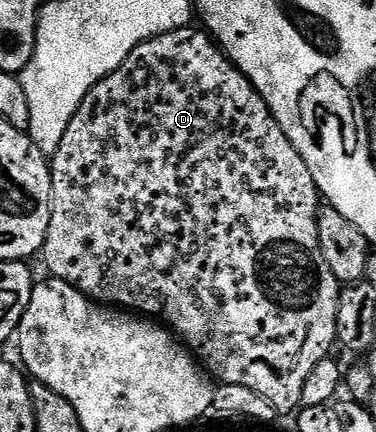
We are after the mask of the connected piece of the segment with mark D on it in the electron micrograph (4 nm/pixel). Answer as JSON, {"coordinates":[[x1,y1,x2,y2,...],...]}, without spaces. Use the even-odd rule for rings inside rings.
{"coordinates":[[193,25,182,26,179,30,169,30,142,42,126,57,124,64,120,64,120,68,98,81,84,96,64,132,64,140,60,140,60,148,52,156,51,223,48,224,40,258,50,269,49,277,64,280,91,302,157,320,181,339,191,355,219,383,254,391,277,413,295,413,301,407,308,376,322,359,329,357,332,346,337,343,337,318,342,305,342,284,328,267,320,248,318,185,312,172,308,172,308,164,304,164,300,152,292,140,288,140,284,128,280,128,250,79,242,75,241,70,226,57,226,51,205,29,194,29]]}

